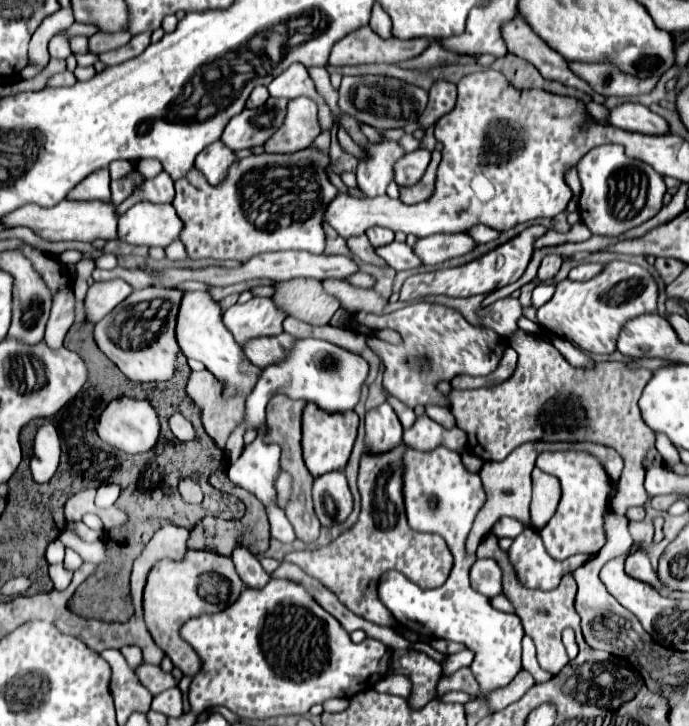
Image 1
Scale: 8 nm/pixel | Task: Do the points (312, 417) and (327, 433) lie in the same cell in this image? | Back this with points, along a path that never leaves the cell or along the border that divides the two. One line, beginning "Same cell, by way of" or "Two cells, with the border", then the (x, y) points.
Same cell, by way of (316, 429)

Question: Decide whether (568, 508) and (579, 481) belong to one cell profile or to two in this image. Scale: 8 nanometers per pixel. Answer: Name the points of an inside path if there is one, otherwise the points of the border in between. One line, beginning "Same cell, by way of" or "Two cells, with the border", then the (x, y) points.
Same cell, by way of (569, 494)

